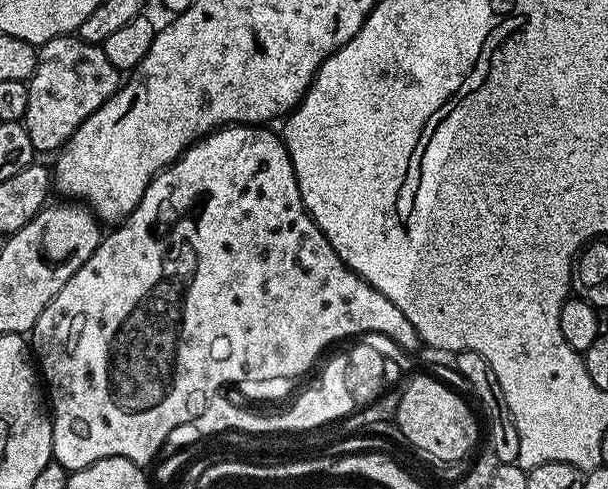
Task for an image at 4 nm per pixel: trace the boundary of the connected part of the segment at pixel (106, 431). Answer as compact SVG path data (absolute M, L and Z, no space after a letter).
M234 125L232 127L221 127L218 131L213 131L211 134L198 139L170 167L164 167L156 175L151 181L151 185L147 185L137 208L120 225L114 226L110 230L113 231L110 235L108 232L102 238L100 245L95 249L95 253L91 253L91 257L87 257L87 261L73 274L71 281L67 281L67 285L63 285L63 289L59 289L59 293L55 293L55 297L43 309L43 313L39 313L39 321L35 321L31 332L31 351L35 356L40 378L43 380L44 390L47 392L48 406L51 408L53 458L56 463L65 467L67 472L72 473L79 469L87 469L87 465L95 465L95 461L103 461L107 457L123 457L138 465L146 465L145 463L149 462L149 464L152 464L162 454L161 446L168 441L169 434L175 429L183 428L185 419L189 419L189 416L193 415L193 411L197 411L197 407L201 407L201 403L205 403L205 395L209 395L209 391L213 391L213 387L219 387L220 383L225 383L225 379L277 379L277 375L297 375L297 371L301 371L302 367L305 367L305 363L309 363L310 359L313 359L313 355L316 355L317 347L321 347L321 343L329 343L329 339L337 339L337 335L349 335L349 331L379 333L383 337L391 337L391 341L395 341L395 345L399 345L402 351L406 353L412 353L416 347L422 346L415 325L411 325L411 321L407 321L407 317L403 317L401 310L395 305L391 305L391 301L387 301L387 297L383 297L383 293L379 293L379 289L375 289L367 281L363 281L363 277L356 275L339 257L339 253L335 253L335 249L331 249L331 241L327 241L327 237L319 229L319 225L315 225L315 221L309 216L309 210L303 205L299 185L295 181L295 169L291 165L291 157L285 148L284 138L278 132L276 135L275 132L268 131L269 129L265 125Z

